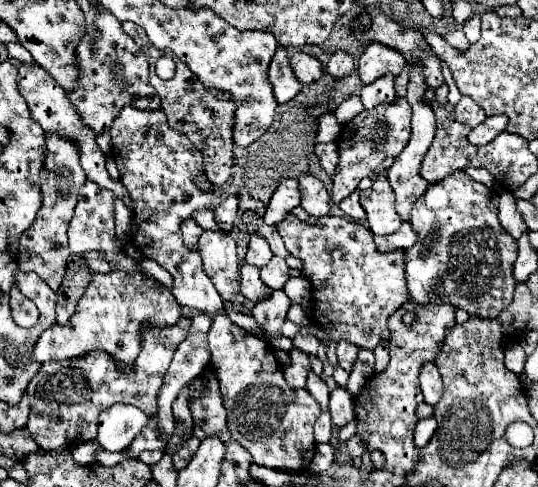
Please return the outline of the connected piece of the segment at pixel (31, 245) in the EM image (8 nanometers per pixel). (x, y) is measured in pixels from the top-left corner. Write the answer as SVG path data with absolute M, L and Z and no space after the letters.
M47 134L47 158L41 170L41 192L43 192L43 206L31 224L29 230L21 234L19 246L19 270L39 274L53 290L59 288L67 260L71 256L67 246L67 226L73 218L73 208L77 204L77 196L81 186L87 182L87 176L81 168L81 160L77 156L77 144L69 144L69 140L61 140L61 136Z

